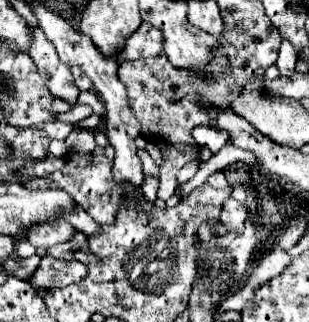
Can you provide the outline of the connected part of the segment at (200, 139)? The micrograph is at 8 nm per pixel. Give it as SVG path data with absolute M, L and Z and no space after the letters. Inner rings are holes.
M197 126L197 128L193 128L193 138L195 138L195 142L197 142L199 146L207 144L213 152L217 152L223 144L229 142L229 138L225 136L225 132L221 134L219 130L215 130L215 128L211 128L211 126Z

